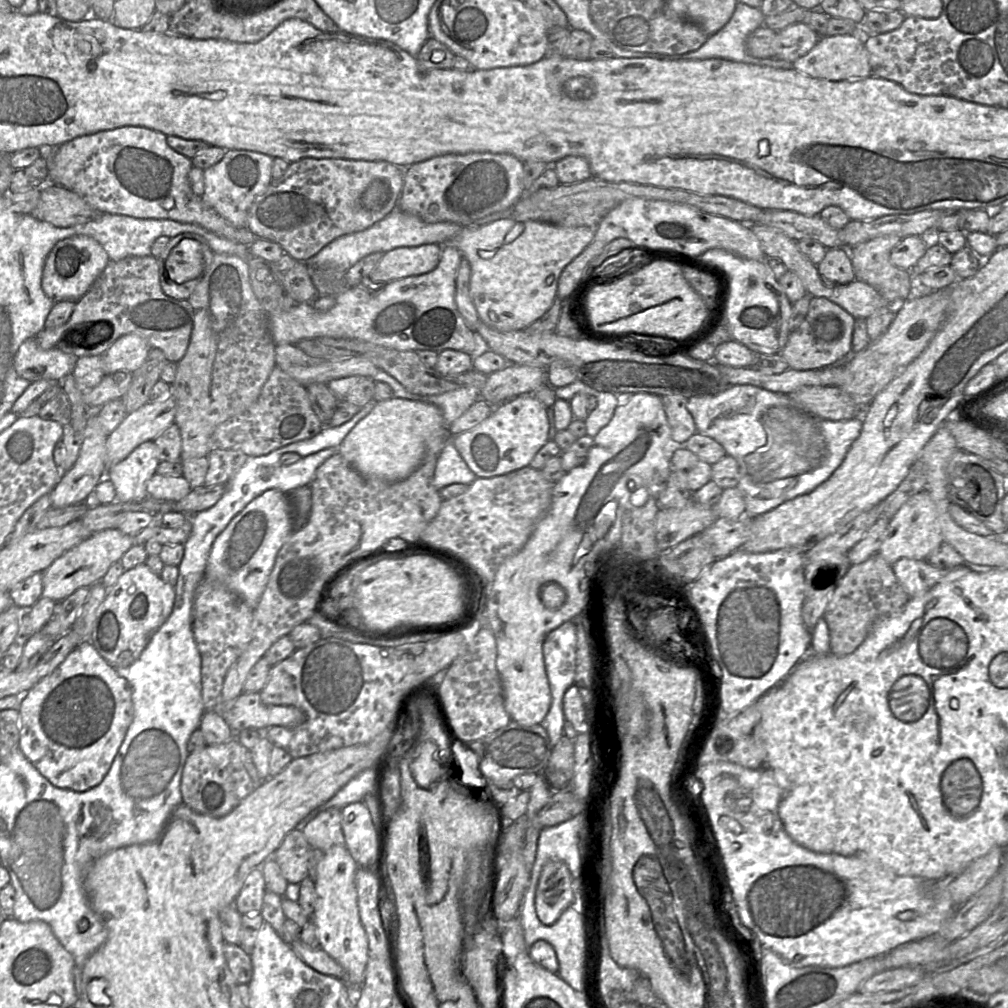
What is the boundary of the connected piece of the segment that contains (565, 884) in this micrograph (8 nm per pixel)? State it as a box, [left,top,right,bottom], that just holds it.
[535,861,573,926]

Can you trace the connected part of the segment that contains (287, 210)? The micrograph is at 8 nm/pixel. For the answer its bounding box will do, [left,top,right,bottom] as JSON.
[247,158,404,262]

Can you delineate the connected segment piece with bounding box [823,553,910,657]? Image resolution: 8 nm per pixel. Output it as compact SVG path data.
M878 553L865 562L850 565L823 614L829 630L830 652L838 657L853 653L865 640L876 620L900 613L909 599L892 566Z

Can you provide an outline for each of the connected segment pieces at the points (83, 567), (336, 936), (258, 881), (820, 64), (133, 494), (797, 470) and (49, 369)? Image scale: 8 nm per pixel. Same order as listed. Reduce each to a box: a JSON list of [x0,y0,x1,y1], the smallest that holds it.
[[42,528,134,603],[310,846,369,998],[234,868,266,914],[793,32,872,81],[106,440,159,503],[687,384,863,517],[14,338,78,383]]

